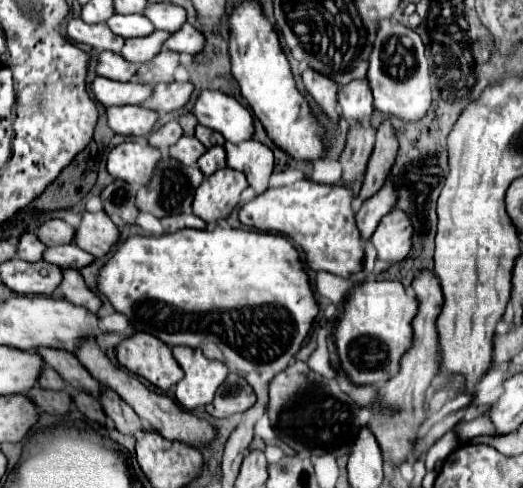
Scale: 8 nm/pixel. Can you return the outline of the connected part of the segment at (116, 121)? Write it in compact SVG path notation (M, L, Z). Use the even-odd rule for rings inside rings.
M110 106L106 108L106 118L116 134L144 136L156 124L158 114L142 106Z

